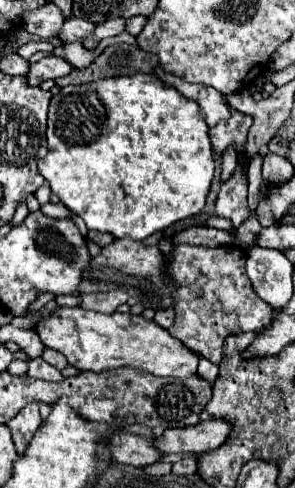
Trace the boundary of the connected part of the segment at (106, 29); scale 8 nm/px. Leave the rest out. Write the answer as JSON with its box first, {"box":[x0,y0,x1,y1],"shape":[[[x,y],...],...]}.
{"box":[83,18,127,50],"shape":[[[111,18],[111,20],[107,20],[107,22],[97,24],[97,30],[93,32],[91,38],[87,38],[87,40],[83,42],[83,46],[89,48],[89,50],[93,50],[99,40],[109,38],[109,36],[115,36],[115,34],[121,34],[121,32],[125,30],[125,22],[127,22],[125,18]]]}

